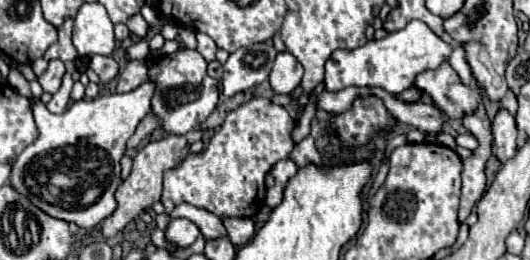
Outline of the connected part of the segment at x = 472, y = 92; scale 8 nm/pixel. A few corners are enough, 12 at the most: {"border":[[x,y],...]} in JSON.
{"border":[[447,62],[417,74],[415,86],[449,118],[475,112],[481,90],[463,86]]}

